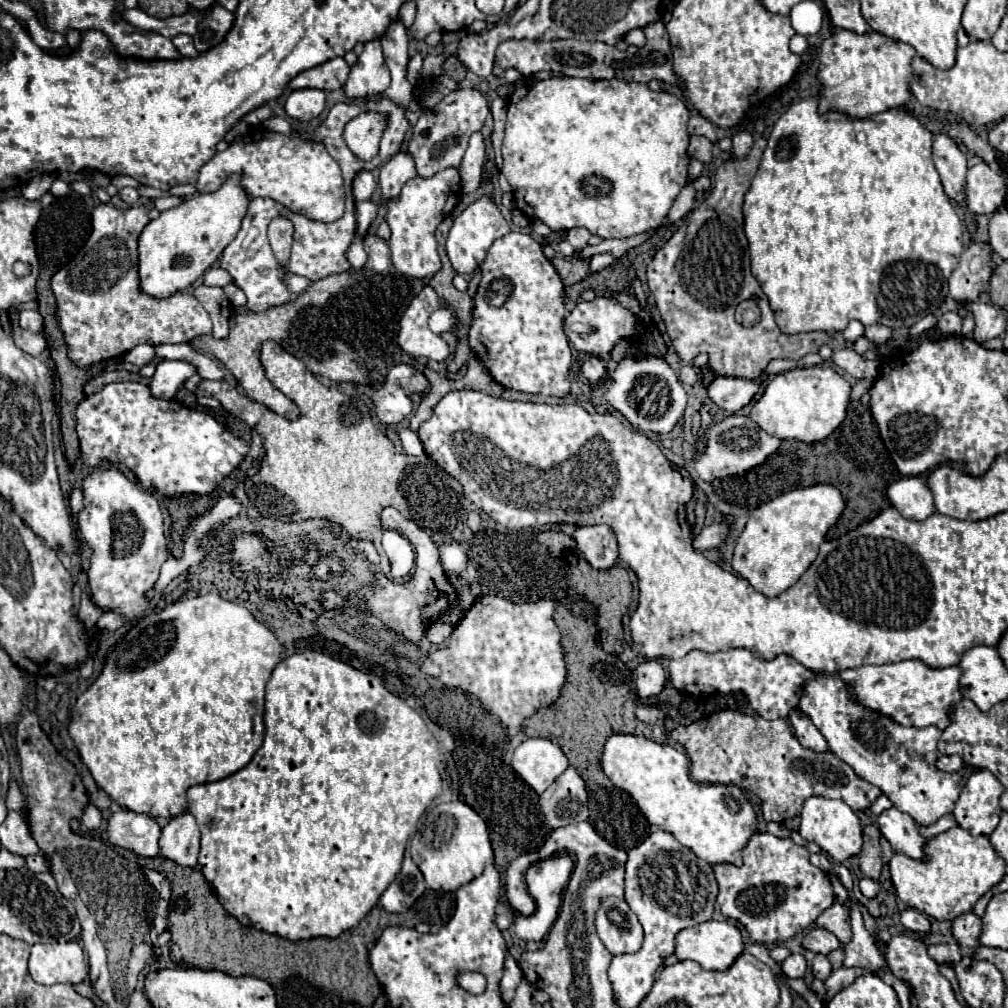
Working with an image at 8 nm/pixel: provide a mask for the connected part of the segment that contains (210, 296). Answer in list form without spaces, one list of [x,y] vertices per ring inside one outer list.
[[[199,285],[193,289],[195,299],[203,305],[213,321],[213,337],[223,339],[229,333],[229,299],[225,297],[221,287]]]

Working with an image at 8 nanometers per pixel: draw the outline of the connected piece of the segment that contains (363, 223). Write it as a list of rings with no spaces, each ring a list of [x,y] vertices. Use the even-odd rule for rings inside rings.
[[[357,201],[357,237],[365,235],[371,221],[377,215],[377,205],[373,201]]]

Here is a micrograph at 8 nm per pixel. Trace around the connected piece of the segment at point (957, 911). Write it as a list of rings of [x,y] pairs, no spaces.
[[[959,825],[927,839],[923,851],[923,861],[895,853],[889,861],[891,881],[895,885],[897,897],[905,905],[919,909],[939,921],[953,919],[971,911],[977,899],[985,895],[995,883],[999,883],[1005,875],[1005,863],[995,853],[989,839],[985,835],[973,837]]]

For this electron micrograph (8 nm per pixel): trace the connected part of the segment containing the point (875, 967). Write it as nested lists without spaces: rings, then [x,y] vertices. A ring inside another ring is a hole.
[[[851,901],[851,925],[853,925],[853,939],[845,945],[845,967],[863,967],[871,973],[879,973],[879,967],[885,965],[885,959],[879,955],[875,947],[873,935],[865,929],[859,905]]]

